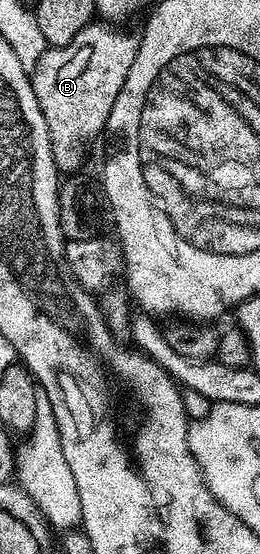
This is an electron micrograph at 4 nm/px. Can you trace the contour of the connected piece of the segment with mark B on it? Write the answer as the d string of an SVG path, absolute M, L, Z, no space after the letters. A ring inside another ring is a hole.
M94 21L84 27L82 33L70 45L48 47L47 51L42 53L36 67L30 71L34 97L38 97L38 105L46 117L56 169L65 176L72 177L77 174L75 171L83 165L84 158L88 155L88 142L98 138L102 133L105 134L108 118L114 109L114 101L118 101L118 93L130 73L130 65L134 65L137 36L123 35L120 31L123 30Z

